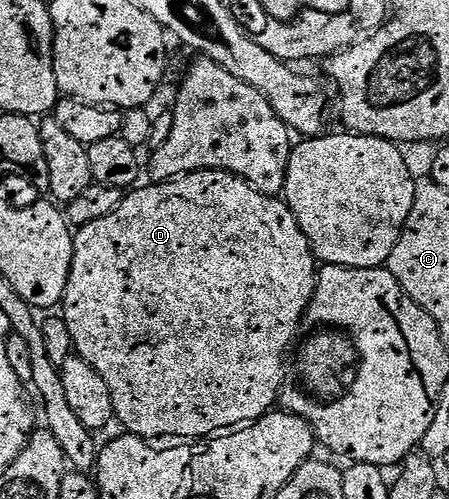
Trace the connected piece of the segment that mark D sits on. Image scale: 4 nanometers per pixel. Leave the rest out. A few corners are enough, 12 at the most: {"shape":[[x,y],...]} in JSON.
{"shape":[[223,169],[74,233],[60,316],[143,439],[279,400],[319,266]]}

